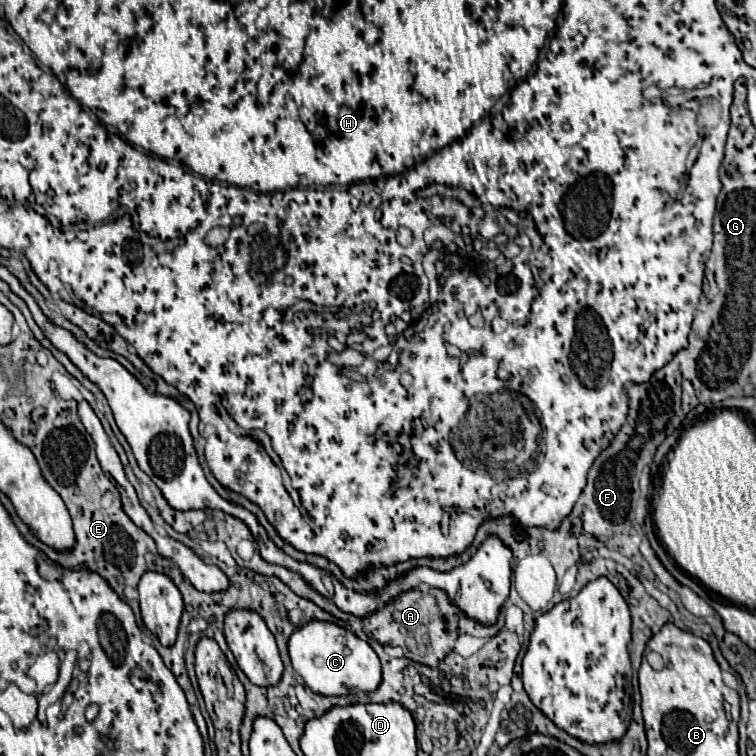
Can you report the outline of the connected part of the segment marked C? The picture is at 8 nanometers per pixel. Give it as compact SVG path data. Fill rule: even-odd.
M309 622L297 628L289 638L289 656L305 686L321 696L375 692L381 684L381 662L373 648L353 632L331 622Z

